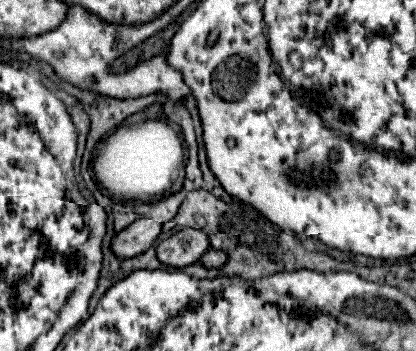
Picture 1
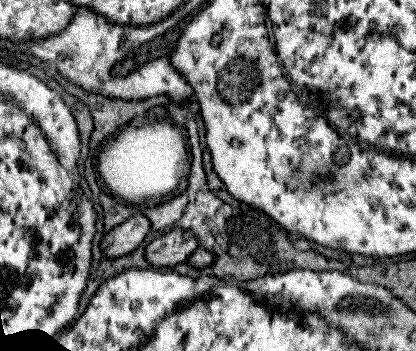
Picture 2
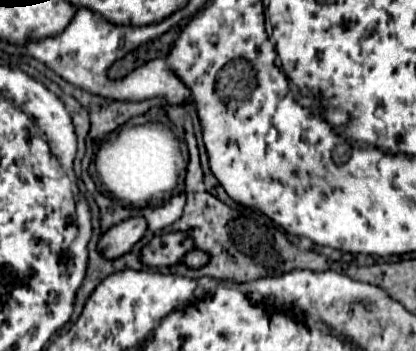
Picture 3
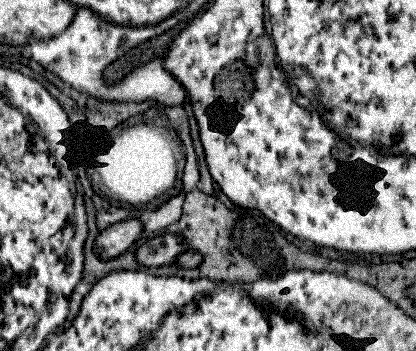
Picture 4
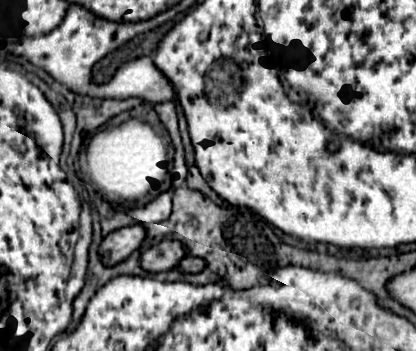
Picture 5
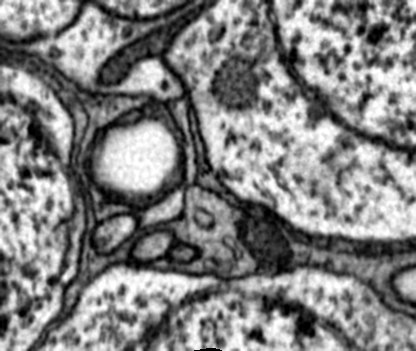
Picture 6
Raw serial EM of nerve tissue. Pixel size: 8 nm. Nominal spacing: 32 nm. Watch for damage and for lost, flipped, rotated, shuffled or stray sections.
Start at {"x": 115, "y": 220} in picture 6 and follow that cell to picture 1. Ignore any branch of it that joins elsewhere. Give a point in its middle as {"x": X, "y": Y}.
{"x": 134, "y": 240}

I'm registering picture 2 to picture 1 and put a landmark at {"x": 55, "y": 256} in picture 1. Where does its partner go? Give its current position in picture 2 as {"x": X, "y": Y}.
{"x": 48, "y": 255}

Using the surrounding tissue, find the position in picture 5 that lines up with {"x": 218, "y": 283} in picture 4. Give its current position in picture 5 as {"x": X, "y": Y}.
{"x": 226, "y": 287}

